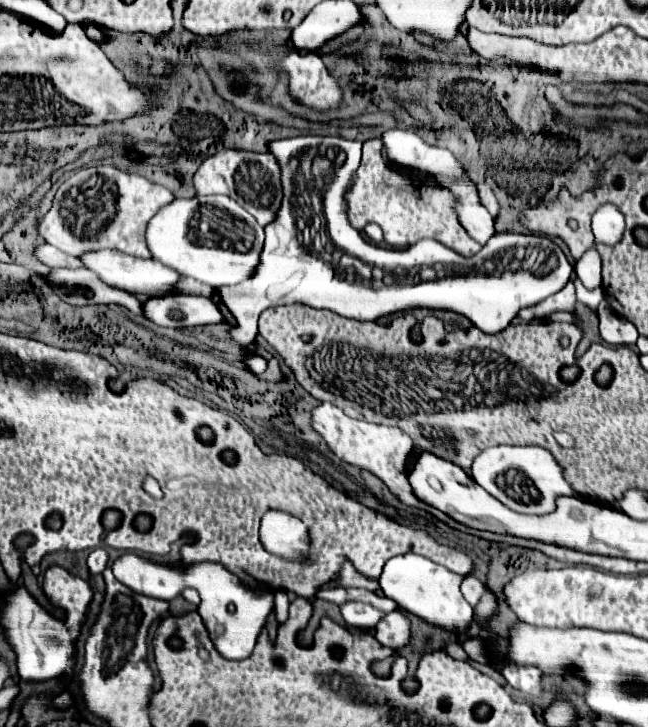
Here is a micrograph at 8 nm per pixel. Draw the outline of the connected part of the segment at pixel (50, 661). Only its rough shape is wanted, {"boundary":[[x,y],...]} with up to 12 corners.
{"boundary":[[19,587],[3,605],[3,627],[25,681],[63,675],[73,647]]}

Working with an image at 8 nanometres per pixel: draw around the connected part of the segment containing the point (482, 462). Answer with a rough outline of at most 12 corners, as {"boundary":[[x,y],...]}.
{"boundary":[[497,445],[473,479],[513,511],[545,515],[573,495],[539,445]]}

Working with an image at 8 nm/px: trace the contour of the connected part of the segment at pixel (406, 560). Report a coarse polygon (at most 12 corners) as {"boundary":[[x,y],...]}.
{"boundary":[[417,553],[395,555],[379,585],[397,605],[465,633],[463,577]]}

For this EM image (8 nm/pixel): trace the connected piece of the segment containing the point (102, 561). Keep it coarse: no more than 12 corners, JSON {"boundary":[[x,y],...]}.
{"boundary":[[93,549],[87,557],[91,573],[103,573],[107,551]]}

